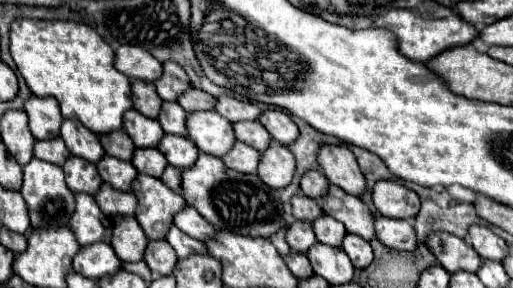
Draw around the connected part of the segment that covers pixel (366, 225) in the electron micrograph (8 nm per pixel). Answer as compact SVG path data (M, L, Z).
M330 184L326 196L320 198L320 208L342 222L350 234L360 234L364 240L374 238L374 216L360 198L344 194L344 190Z

